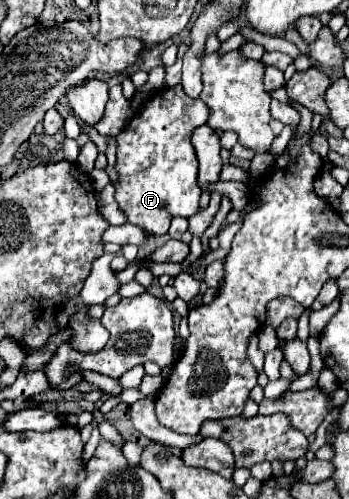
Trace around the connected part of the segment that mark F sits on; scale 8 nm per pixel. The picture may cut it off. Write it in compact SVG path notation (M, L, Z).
M181 85L163 87L149 97L145 107L125 125L117 135L117 173L121 177L115 187L115 199L121 211L127 215L127 221L149 231L151 235L165 235L173 217L191 217L199 211L201 189L197 185L197 157L191 143L193 131L207 123L209 107L201 99L191 99L183 93Z

